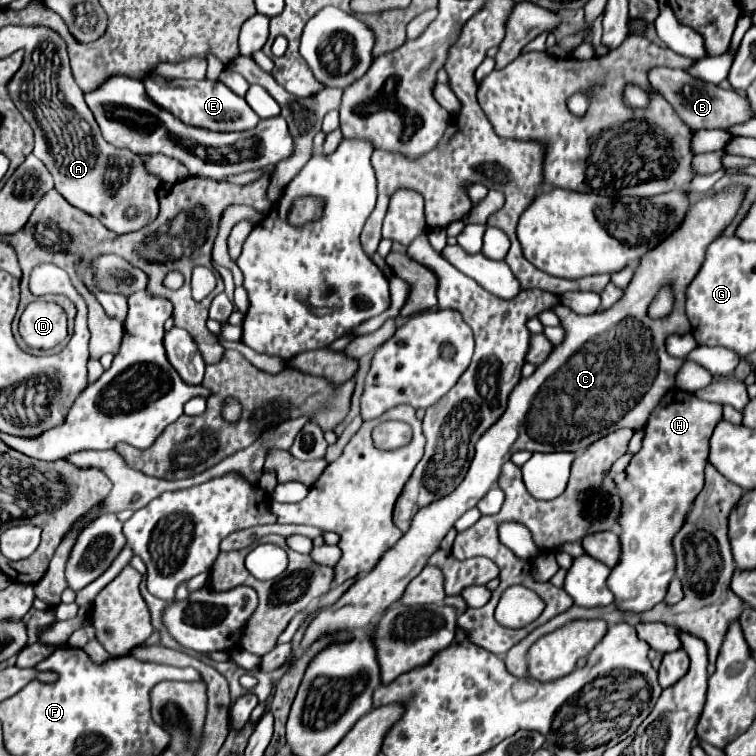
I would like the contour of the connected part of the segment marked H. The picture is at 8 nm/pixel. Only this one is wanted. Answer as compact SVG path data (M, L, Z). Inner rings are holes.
M671 389L651 413L651 419L645 425L645 439L643 447L631 459L627 471L627 481L633 485L633 491L623 497L627 509L623 509L619 517L621 531L621 561L611 569L607 585L615 595L615 607L621 613L641 613L651 609L653 605L661 603L671 577L675 575L675 555L671 547L673 535L683 525L685 515L691 509L695 493L703 487L703 467L709 455L709 439L713 435L715 425L721 419L721 405L701 401L695 395L679 389Z

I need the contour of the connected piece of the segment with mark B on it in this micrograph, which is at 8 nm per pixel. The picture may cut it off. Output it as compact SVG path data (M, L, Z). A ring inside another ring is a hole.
M655 67L649 71L649 81L655 91L675 109L675 113L687 123L691 129L729 129L733 125L747 123L755 113L751 109L751 101L745 93L737 93L735 89L723 89L713 83L703 83L701 79L691 77L683 69Z

